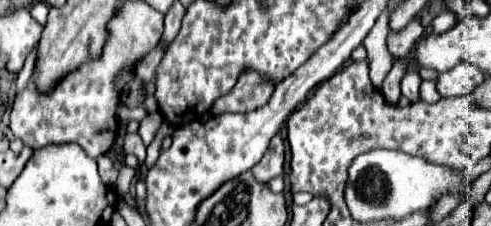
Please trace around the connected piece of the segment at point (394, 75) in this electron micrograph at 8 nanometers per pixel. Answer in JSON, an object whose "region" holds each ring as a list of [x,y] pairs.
{"region":[[[395,61],[393,69],[389,71],[389,75],[385,77],[383,85],[381,85],[381,95],[385,97],[387,103],[395,105],[401,97],[401,91],[399,91],[399,83],[401,83],[401,77],[405,75],[405,65],[401,61]]]}

